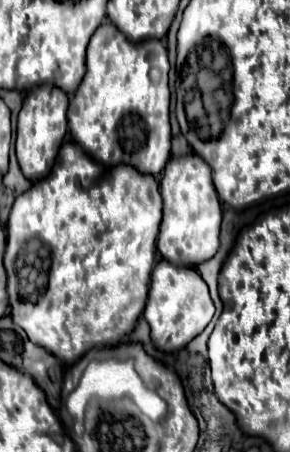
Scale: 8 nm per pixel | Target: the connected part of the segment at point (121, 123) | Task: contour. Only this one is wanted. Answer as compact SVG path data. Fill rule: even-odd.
M109 19L103 21L87 47L87 73L69 103L67 121L73 141L107 167L131 163L139 173L159 177L171 155L167 75L167 49L161 41L133 45ZM153 67L159 67L159 83L149 77Z

